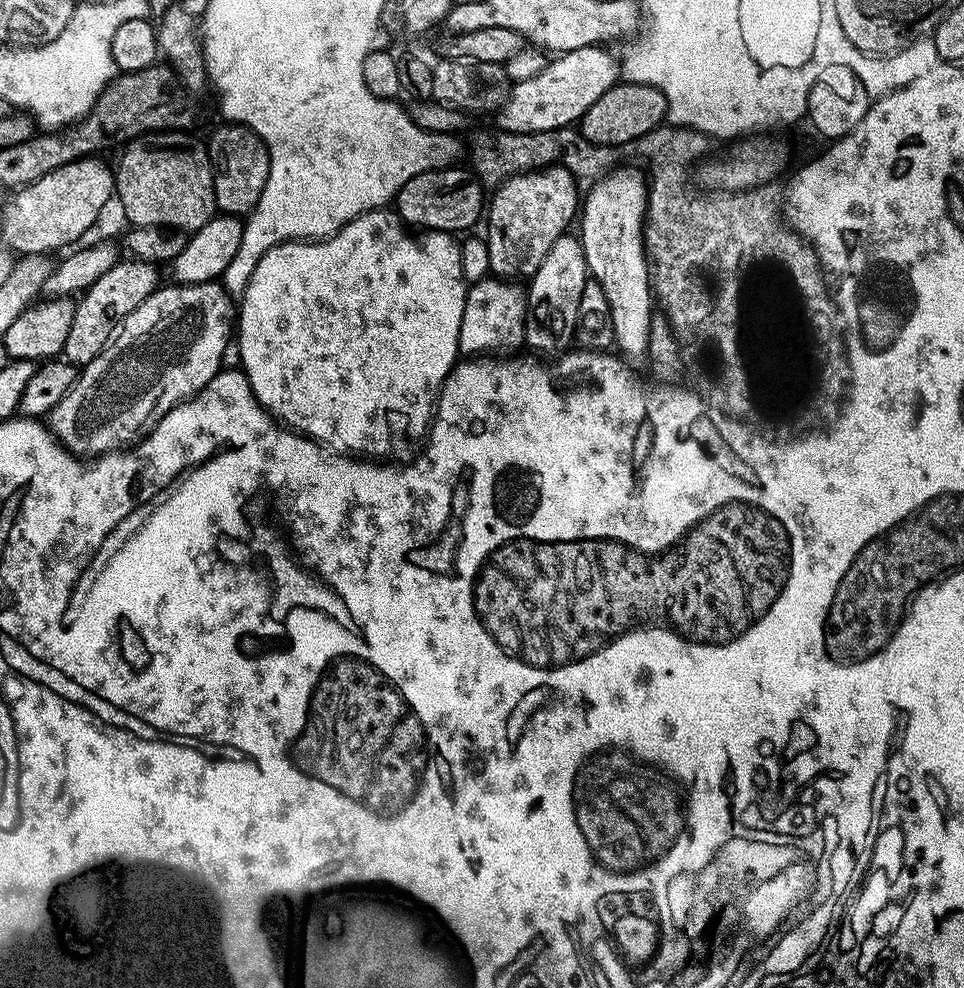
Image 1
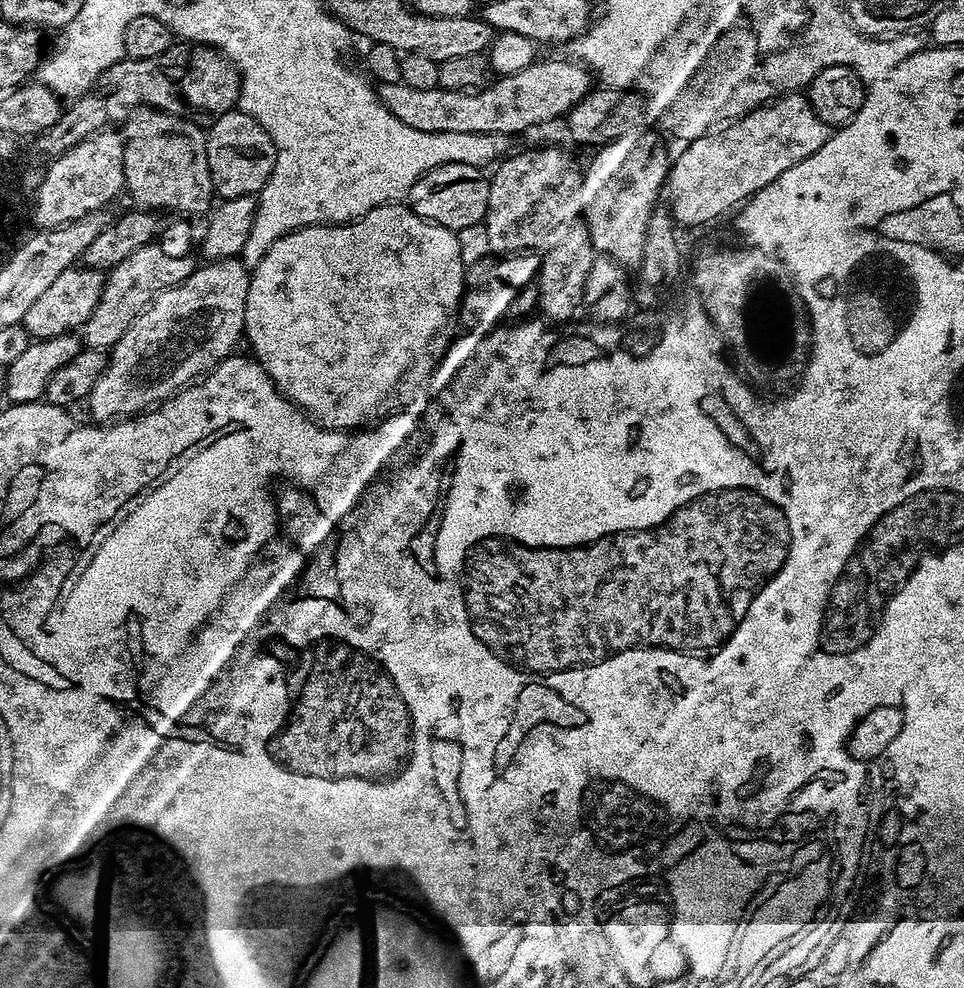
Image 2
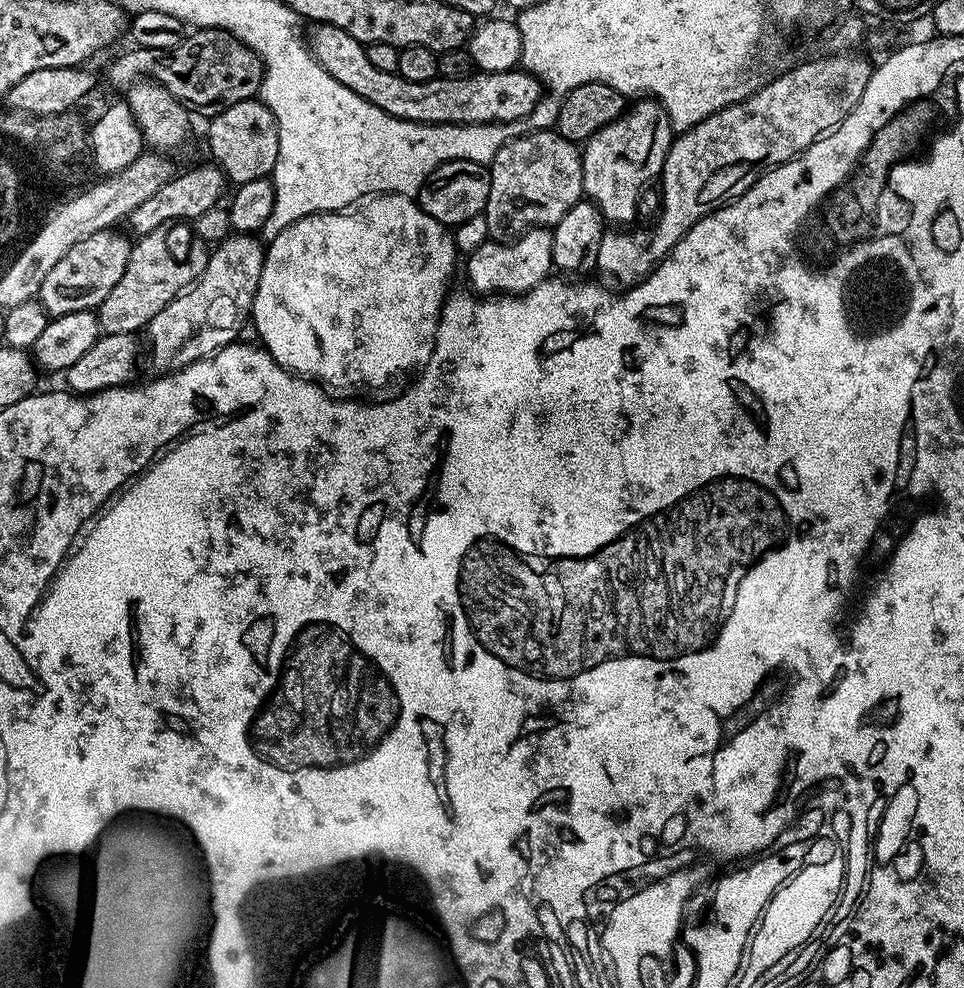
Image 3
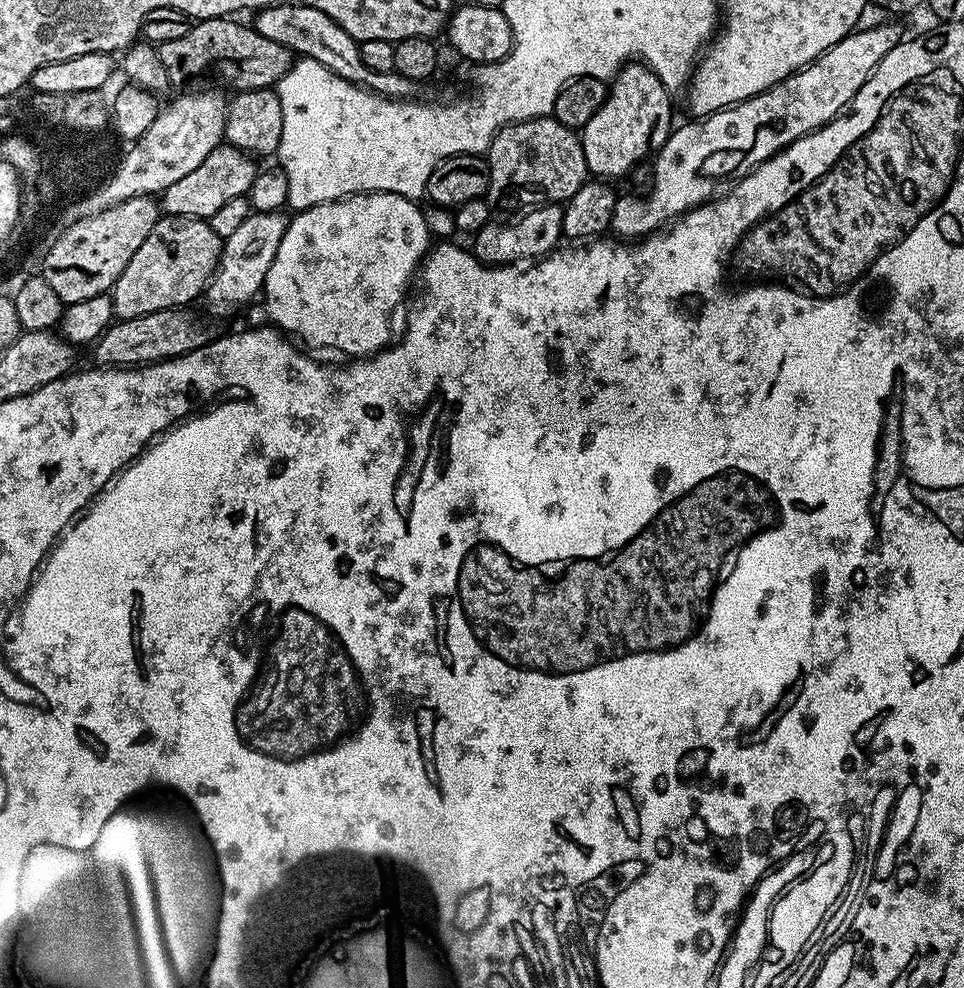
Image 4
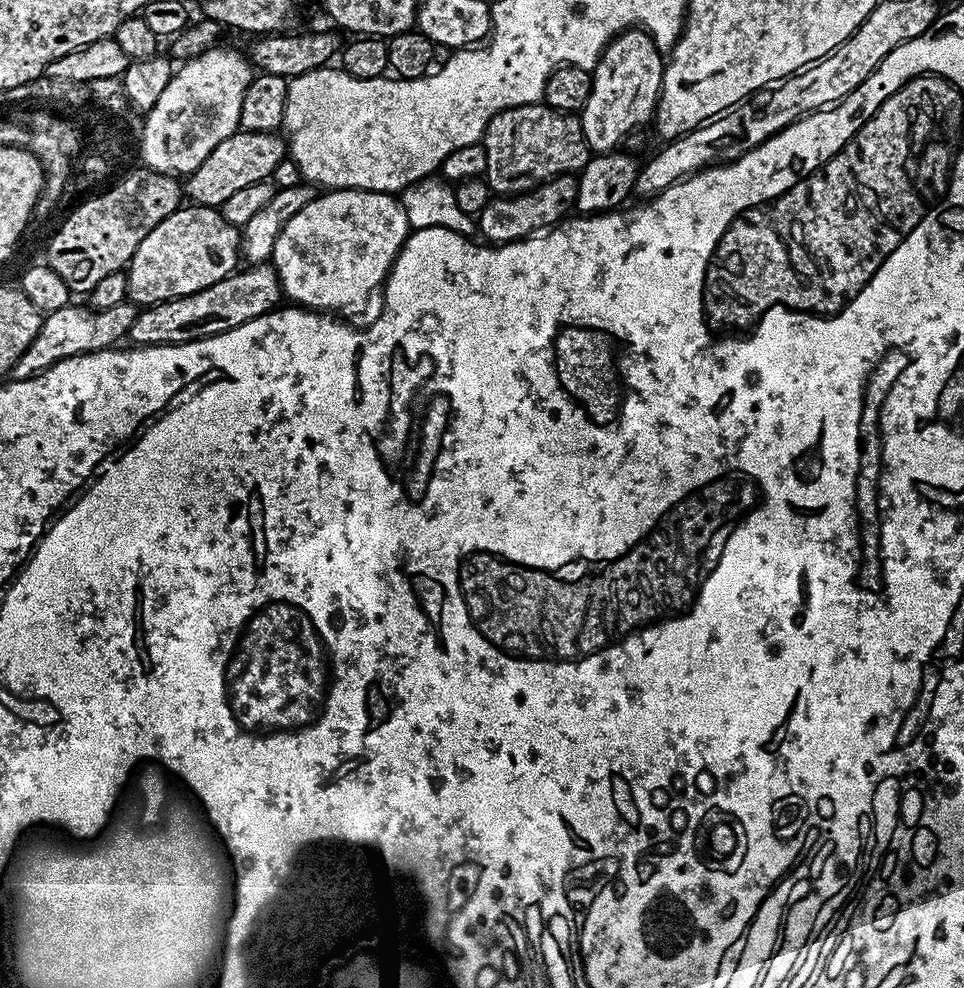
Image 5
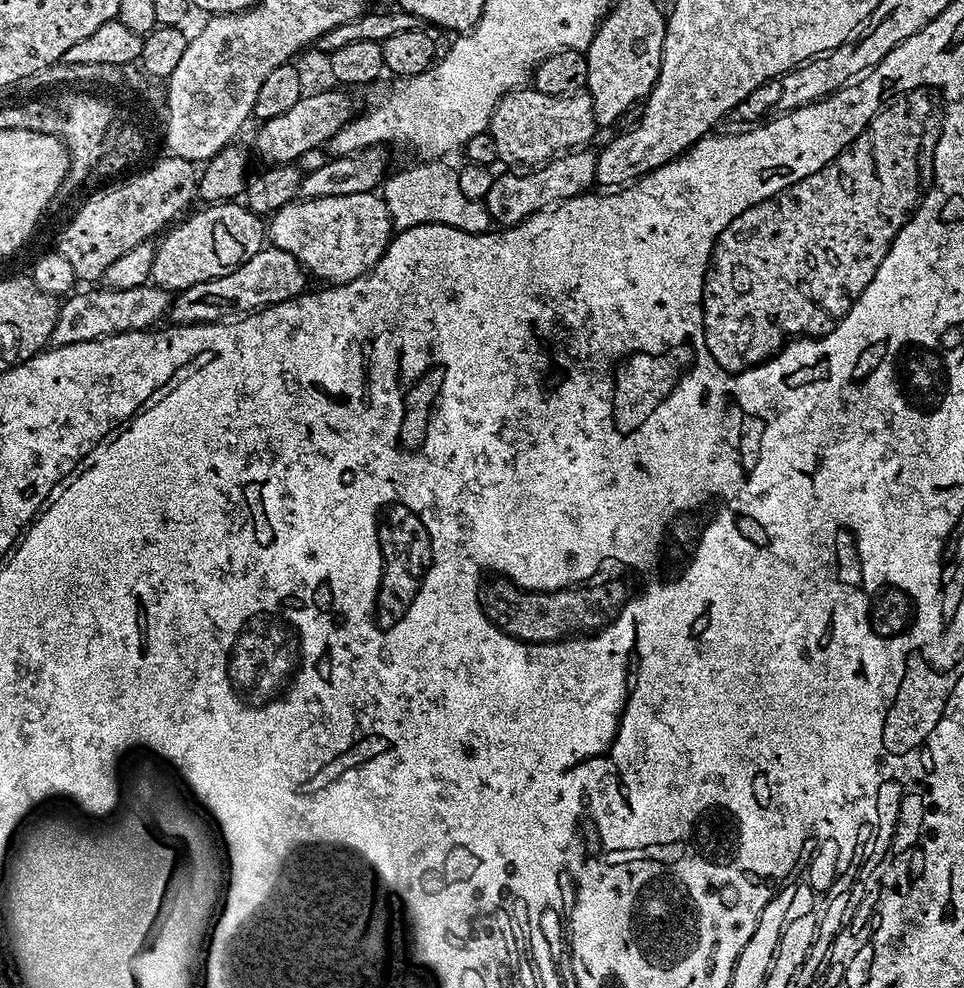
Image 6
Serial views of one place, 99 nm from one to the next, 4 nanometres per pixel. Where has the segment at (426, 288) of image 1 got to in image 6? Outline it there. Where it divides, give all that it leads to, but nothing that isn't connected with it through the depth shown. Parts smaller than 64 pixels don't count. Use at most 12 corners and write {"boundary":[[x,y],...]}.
{"boundary":[[376,192],[297,198],[271,247],[328,286],[372,271],[394,235]]}

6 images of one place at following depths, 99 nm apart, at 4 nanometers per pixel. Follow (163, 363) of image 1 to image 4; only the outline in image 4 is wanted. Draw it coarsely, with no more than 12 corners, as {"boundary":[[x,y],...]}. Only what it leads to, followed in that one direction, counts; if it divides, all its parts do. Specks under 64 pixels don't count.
{"boundary":[[249,211],[206,289],[224,316],[261,295],[289,217]]}

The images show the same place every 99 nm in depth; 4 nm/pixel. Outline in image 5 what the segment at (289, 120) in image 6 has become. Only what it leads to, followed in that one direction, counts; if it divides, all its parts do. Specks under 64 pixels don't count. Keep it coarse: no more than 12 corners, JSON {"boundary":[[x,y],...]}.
{"boundary":[[276,132],[230,134],[186,180],[193,205],[220,208],[286,159]]}

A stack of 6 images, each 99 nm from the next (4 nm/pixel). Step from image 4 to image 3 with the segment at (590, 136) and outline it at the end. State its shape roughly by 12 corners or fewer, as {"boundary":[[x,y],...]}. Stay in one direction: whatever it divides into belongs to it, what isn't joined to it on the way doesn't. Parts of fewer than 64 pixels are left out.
{"boundary":[[640,98],[583,145],[584,196],[628,226],[674,133]]}

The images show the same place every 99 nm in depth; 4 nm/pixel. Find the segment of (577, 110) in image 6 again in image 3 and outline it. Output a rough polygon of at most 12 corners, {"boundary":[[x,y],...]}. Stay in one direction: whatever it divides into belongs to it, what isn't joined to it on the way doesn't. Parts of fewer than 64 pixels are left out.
{"boundary":[[577,141],[506,142],[483,214],[511,242],[554,226],[584,196]]}

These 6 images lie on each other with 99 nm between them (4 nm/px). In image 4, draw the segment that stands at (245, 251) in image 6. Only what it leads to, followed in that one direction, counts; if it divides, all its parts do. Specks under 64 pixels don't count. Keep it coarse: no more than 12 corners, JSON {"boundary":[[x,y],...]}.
{"boundary":[[165,215],[111,290],[116,320],[184,308],[222,237]]}

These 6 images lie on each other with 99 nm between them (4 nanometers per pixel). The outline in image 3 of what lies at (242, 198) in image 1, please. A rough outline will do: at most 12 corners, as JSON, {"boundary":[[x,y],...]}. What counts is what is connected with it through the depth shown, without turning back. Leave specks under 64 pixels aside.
{"boundary":[[259,98],[211,117],[208,148],[233,185],[271,177],[278,126]]}

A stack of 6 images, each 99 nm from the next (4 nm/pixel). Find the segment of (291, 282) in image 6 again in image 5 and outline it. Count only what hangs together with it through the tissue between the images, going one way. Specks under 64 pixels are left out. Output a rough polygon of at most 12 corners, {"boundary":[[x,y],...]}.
{"boundary":[[271,263],[145,307],[127,339],[185,344],[234,330],[282,300]]}

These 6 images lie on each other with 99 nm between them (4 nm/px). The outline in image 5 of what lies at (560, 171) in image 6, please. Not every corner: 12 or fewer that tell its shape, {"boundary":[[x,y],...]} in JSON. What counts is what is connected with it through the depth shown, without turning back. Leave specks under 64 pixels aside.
{"boundary":[[556,176],[492,198],[478,232],[527,240],[575,209],[577,177]]}

